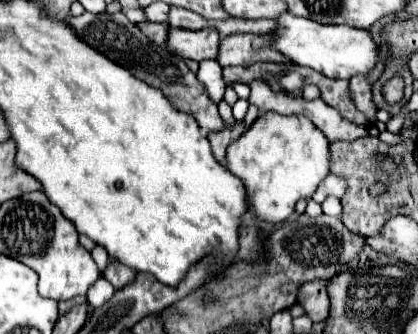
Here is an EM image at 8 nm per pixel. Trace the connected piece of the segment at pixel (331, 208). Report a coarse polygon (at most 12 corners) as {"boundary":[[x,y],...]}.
{"boundary":[[336,197],[322,203],[326,215],[342,215],[342,205]]}

